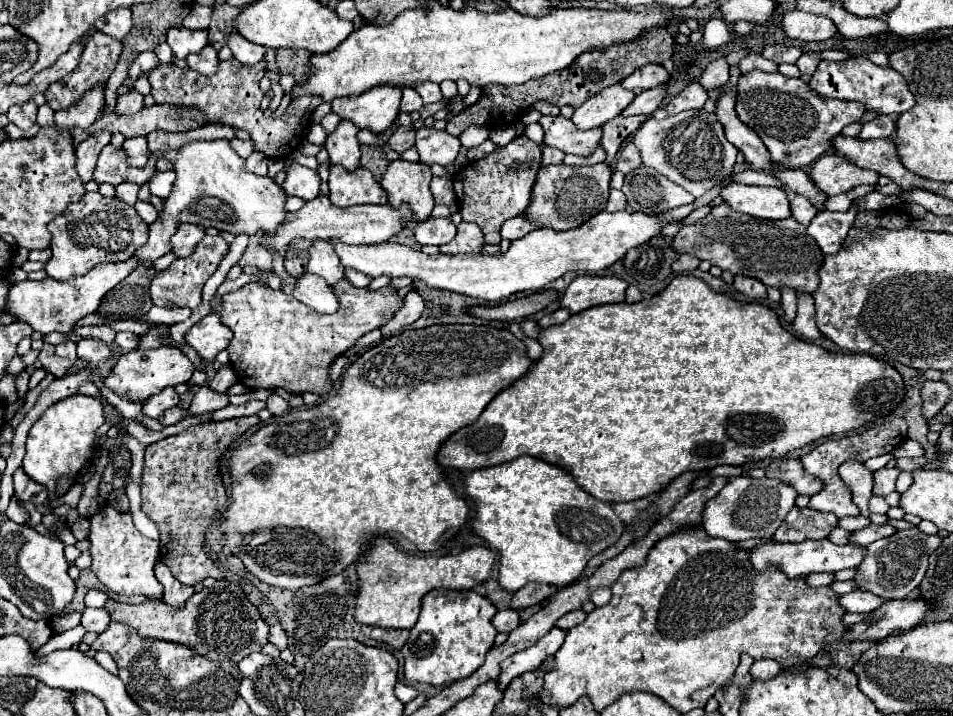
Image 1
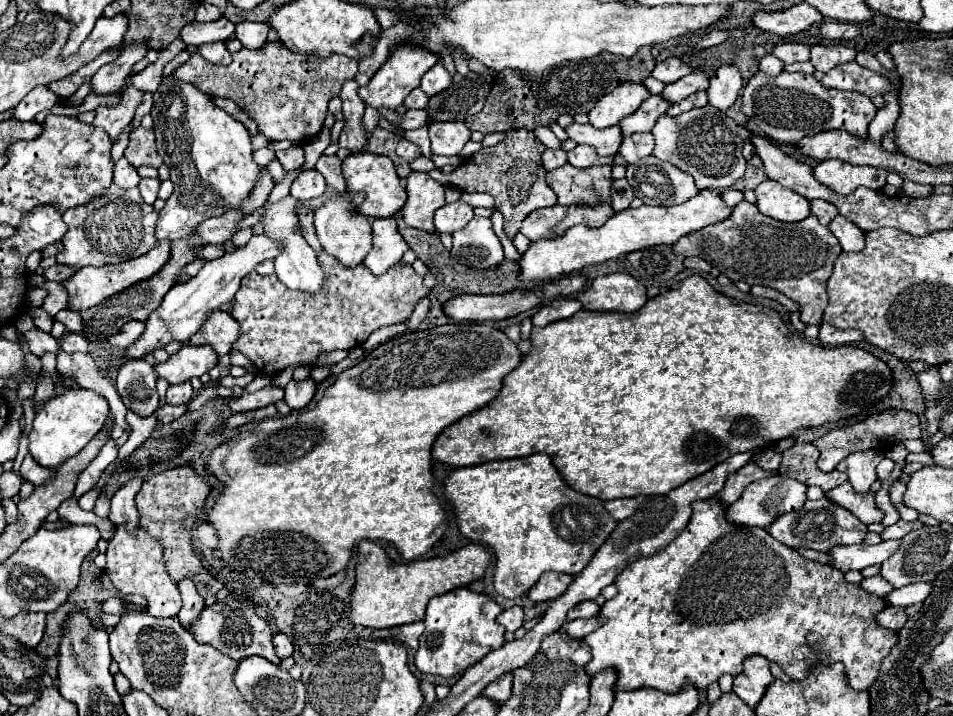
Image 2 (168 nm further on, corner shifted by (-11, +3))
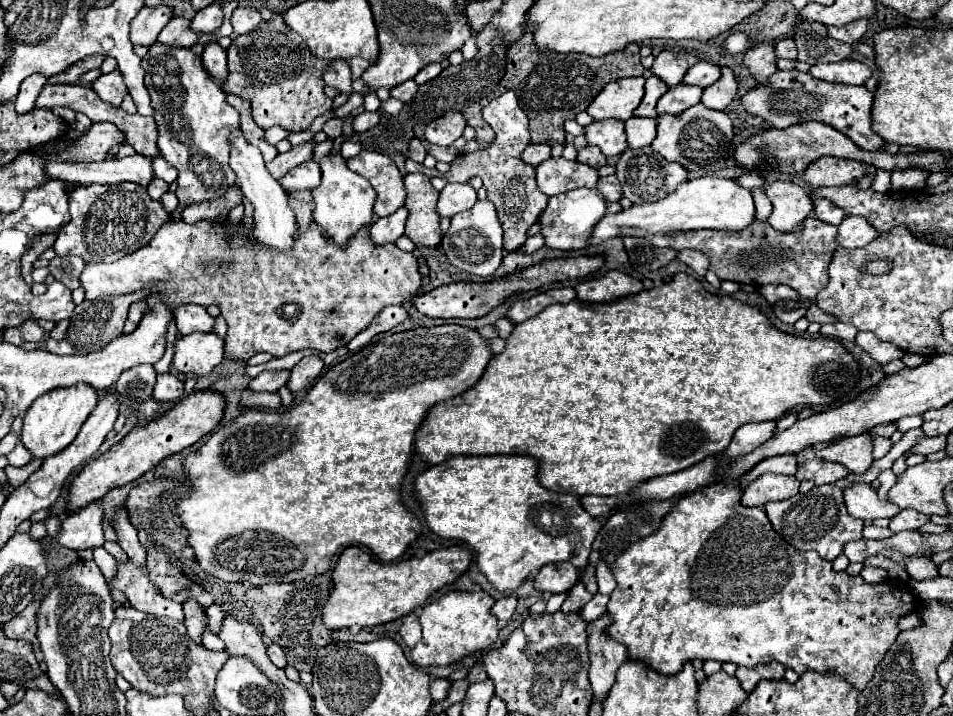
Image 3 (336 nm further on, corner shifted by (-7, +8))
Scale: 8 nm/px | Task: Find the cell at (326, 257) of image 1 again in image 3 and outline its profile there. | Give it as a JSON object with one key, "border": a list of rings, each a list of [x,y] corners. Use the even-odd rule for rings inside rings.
{"border":[[[329,151],[327,155],[323,155],[319,165],[321,165],[323,177],[321,177],[321,185],[317,189],[313,189],[313,197],[315,197],[315,205],[317,205],[313,217],[319,223],[319,227],[335,243],[339,243],[343,247],[361,227],[371,225],[375,191],[367,179],[363,179],[361,175],[353,173],[347,167],[347,161],[337,151]]]}

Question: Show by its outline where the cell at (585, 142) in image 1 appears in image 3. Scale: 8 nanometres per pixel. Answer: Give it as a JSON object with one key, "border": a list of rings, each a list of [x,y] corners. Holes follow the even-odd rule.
{"border":[[[607,119],[607,121],[595,121],[593,125],[585,127],[587,141],[589,145],[599,147],[607,157],[621,155],[629,145],[625,139],[625,123],[617,119]]]}

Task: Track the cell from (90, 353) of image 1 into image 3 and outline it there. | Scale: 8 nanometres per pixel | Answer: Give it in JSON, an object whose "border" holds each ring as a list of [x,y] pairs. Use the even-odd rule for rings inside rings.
{"border":[[[153,365],[131,367],[119,377],[119,381],[115,383],[115,391],[121,397],[131,397],[131,399],[137,399],[137,401],[151,399],[155,377],[157,377],[157,373],[155,373]]]}

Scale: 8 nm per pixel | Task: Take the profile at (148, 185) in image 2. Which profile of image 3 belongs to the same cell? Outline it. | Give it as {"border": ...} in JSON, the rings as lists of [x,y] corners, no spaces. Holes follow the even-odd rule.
{"border":[[[153,179],[153,181],[149,183],[149,187],[147,187],[151,199],[155,199],[155,201],[159,201],[161,195],[167,193],[167,189],[169,189],[169,183],[165,183],[163,179]]]}

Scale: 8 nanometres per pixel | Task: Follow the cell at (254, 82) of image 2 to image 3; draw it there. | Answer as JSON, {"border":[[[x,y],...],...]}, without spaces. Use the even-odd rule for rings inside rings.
{"border":[[[283,15],[261,21],[253,33],[239,35],[227,49],[229,77],[223,85],[225,93],[233,93],[251,101],[253,119],[259,127],[269,129],[281,125],[289,131],[305,131],[315,117],[333,107],[333,99],[323,93],[323,71],[329,61],[315,59],[295,31],[287,31]]]}

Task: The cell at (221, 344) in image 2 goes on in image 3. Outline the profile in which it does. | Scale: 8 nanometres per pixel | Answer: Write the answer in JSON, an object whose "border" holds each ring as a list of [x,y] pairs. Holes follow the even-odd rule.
{"border":[[[193,303],[179,305],[173,313],[175,313],[177,329],[181,335],[189,335],[195,331],[203,331],[203,333],[213,331],[215,319],[209,317],[209,313],[201,305],[193,305]]]}

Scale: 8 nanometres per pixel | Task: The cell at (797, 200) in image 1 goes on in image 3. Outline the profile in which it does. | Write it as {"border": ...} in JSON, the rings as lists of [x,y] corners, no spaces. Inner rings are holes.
{"border":[[[813,199],[815,205],[815,215],[817,219],[821,219],[823,223],[831,223],[831,225],[839,225],[845,219],[845,211],[835,207],[829,199]]]}

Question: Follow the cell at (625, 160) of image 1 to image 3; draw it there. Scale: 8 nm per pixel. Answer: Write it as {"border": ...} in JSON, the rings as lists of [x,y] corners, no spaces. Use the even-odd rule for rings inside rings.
{"border":[[[631,117],[625,121],[625,133],[631,149],[641,149],[651,145],[655,139],[657,119],[643,119],[643,117]]]}

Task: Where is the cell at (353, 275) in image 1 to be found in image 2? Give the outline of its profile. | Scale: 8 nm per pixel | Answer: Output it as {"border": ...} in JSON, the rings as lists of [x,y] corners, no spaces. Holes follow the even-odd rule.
{"border":[[[377,218],[371,224],[371,228],[373,228],[373,248],[365,256],[363,266],[371,274],[379,276],[379,274],[385,274],[397,262],[401,262],[401,258],[409,246],[397,232],[395,218],[385,218],[385,220]]]}

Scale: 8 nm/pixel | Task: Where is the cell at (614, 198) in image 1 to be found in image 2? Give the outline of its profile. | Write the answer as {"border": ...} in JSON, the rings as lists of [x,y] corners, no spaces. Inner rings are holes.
{"border":[[[623,178],[623,180],[615,180],[613,182],[613,188],[611,188],[611,206],[615,212],[621,212],[625,210],[631,202],[633,202],[633,188],[629,186],[629,182]]]}

